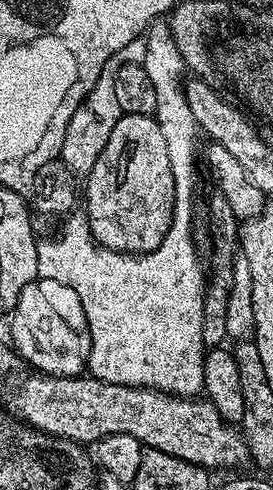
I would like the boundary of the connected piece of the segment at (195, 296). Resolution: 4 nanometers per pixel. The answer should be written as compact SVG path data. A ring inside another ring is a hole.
M156 21L147 30L146 38L128 41L120 49L117 58L122 63L141 63L155 86L157 109L155 119L168 141L174 183L174 216L164 241L147 255L125 255L107 247L101 247L90 232L85 214L71 214L65 220L62 232L55 239L43 238L38 244L38 278L60 281L68 289L76 289L76 297L84 305L86 320L90 326L90 361L88 371L93 378L105 383L129 387L155 387L170 395L194 397L203 390L204 344L202 342L202 297L204 294L204 267L198 264L198 247L194 244L194 189L196 173L197 123L188 107L184 90L185 63L167 22Z

